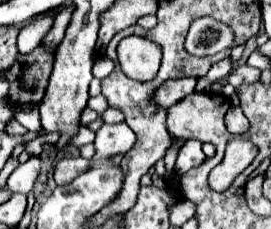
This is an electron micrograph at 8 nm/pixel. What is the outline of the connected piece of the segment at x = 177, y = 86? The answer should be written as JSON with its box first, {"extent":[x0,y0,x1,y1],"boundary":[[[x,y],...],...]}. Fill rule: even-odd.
{"extent":[155,78,197,108],"boundary":[[[181,78],[181,80],[169,80],[165,82],[157,94],[155,94],[155,102],[157,106],[169,108],[173,104],[177,104],[181,98],[189,96],[191,92],[195,92],[197,86],[197,78]]]}

